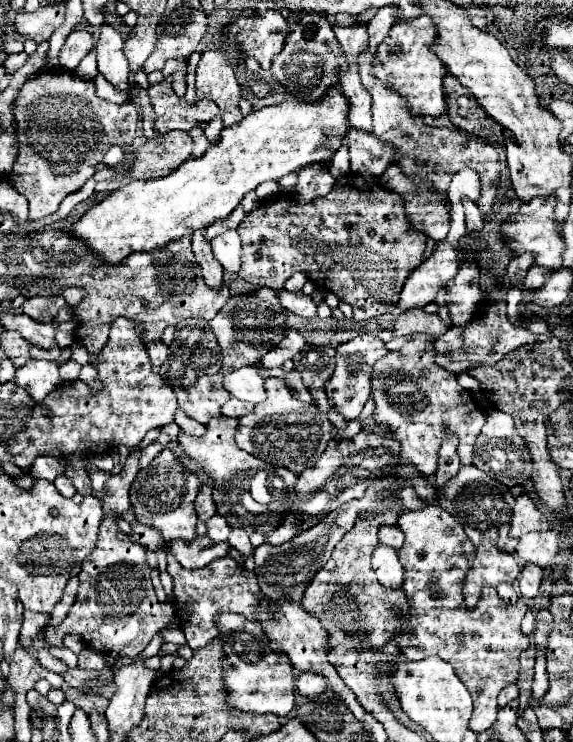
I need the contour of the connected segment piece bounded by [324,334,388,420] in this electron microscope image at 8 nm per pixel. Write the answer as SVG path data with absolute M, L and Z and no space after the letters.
M362 334L356 336L336 348L336 370L332 378L326 382L326 394L330 400L334 400L336 410L346 418L346 420L356 420L370 398L370 380L372 380L372 366L382 360L388 354L388 348L384 346L382 340L378 340L372 334Z

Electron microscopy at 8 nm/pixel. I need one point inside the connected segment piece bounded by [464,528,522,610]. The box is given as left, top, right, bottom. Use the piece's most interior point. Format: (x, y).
(491, 567)

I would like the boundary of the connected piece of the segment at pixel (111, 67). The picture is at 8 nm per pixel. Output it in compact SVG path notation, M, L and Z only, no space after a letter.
M102 24L100 42L96 46L98 70L116 88L128 92L128 62L126 62L122 46L124 46L124 40L120 38L120 34L112 30L110 26Z

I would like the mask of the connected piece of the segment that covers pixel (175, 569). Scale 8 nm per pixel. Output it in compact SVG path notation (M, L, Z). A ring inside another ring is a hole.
M226 556L214 561L214 564L196 570L182 568L176 560L168 560L168 572L174 580L174 610L180 630L186 634L188 646L192 650L204 648L214 640L220 630L216 626L216 616L222 612L234 612L248 620L256 620L259 596L262 590L258 586L256 574L240 566L234 558Z

